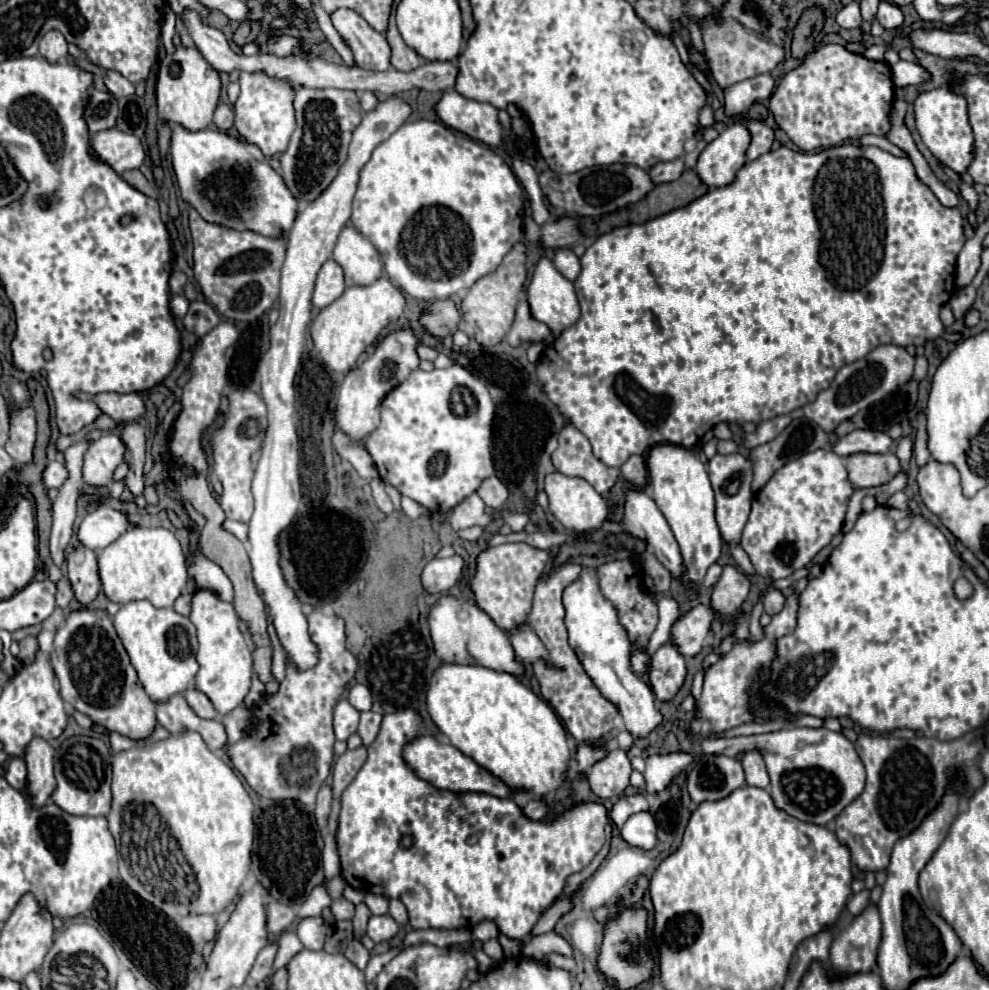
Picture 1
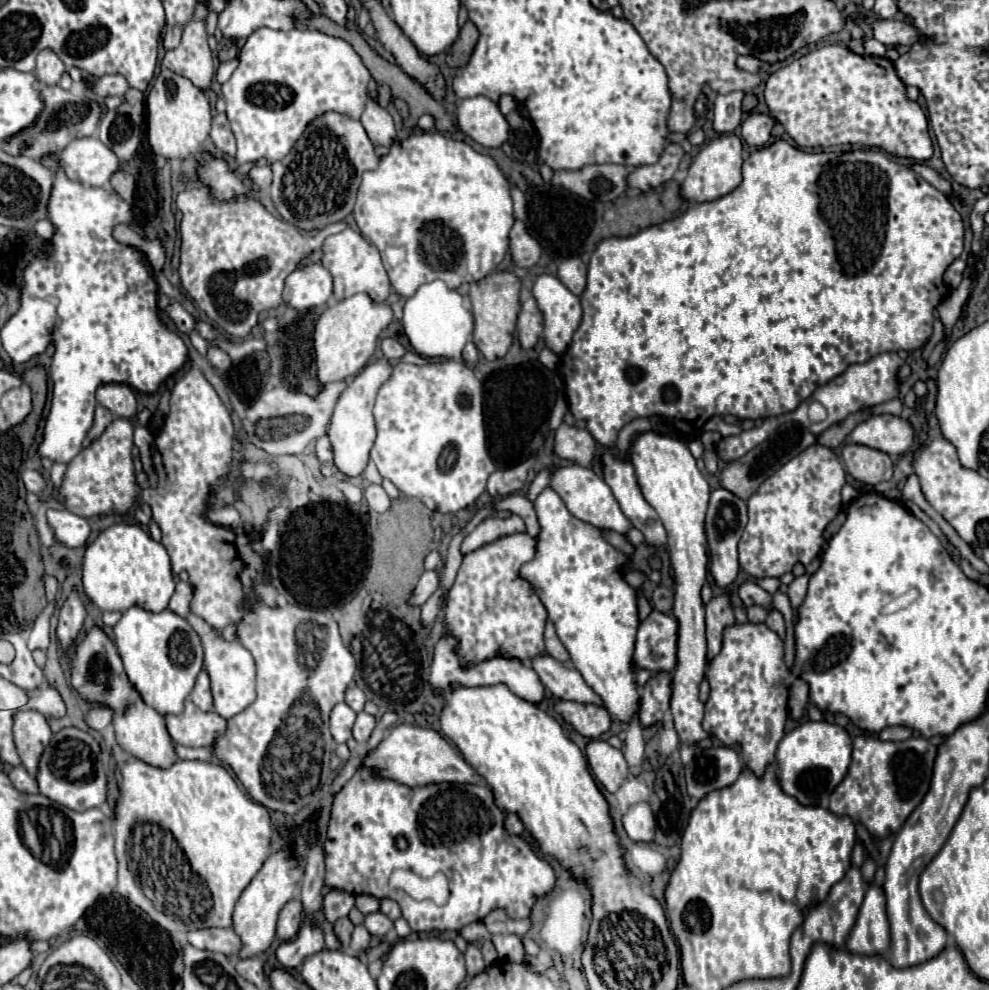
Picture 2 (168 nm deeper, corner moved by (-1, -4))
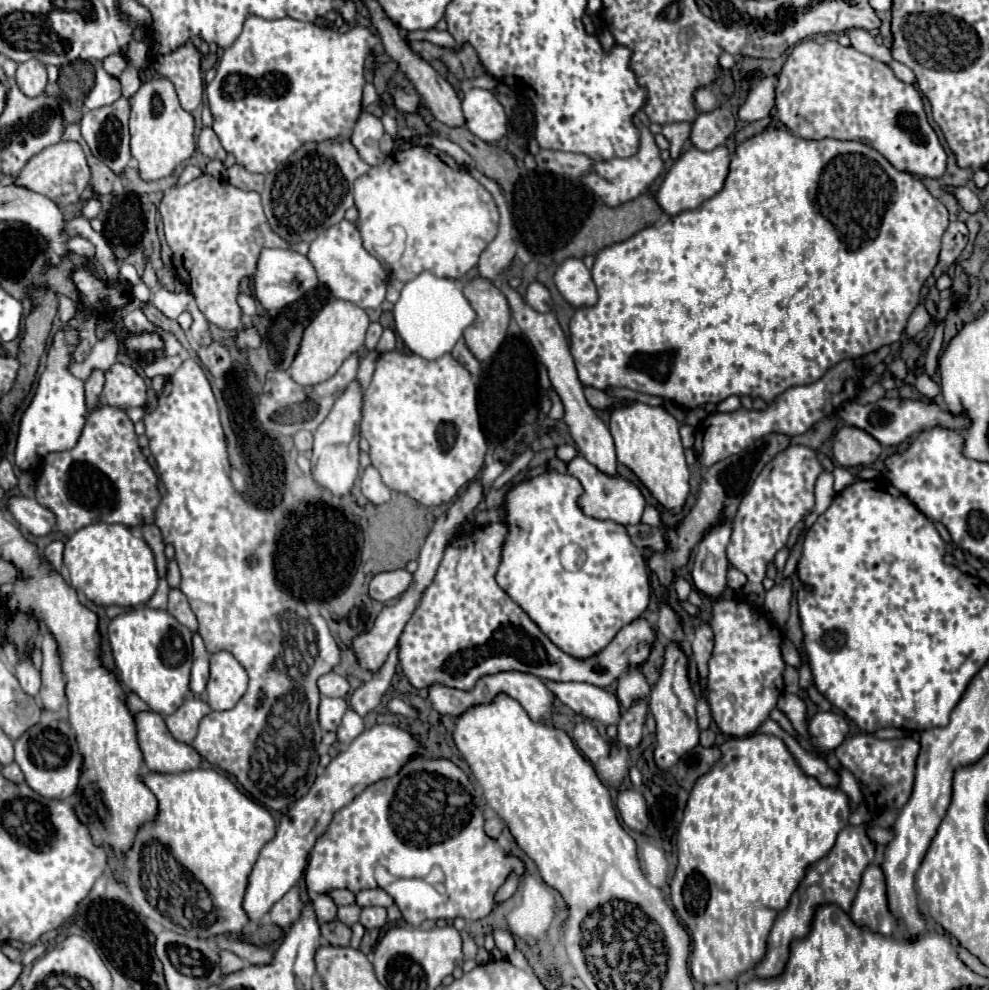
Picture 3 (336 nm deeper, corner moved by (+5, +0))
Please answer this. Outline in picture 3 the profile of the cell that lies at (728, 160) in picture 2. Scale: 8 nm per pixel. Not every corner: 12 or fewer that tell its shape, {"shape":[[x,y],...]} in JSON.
{"shape":[[690,147],[656,195],[668,215],[724,187],[730,151]]}

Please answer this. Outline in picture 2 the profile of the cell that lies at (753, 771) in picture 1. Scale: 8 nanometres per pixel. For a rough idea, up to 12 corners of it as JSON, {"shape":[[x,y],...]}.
{"shape":[[724,629],[704,731],[762,775],[784,737],[784,643]]}

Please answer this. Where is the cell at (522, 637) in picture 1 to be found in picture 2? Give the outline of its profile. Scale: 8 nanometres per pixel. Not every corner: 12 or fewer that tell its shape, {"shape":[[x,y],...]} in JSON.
{"shape":[[552,657],[530,661],[560,701],[604,705],[576,669]]}

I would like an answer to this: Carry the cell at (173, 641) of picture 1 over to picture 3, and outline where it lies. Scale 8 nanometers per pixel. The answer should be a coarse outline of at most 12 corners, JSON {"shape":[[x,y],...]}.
{"shape":[[138,607],[108,625],[120,681],[154,713],[188,693],[192,633]]}

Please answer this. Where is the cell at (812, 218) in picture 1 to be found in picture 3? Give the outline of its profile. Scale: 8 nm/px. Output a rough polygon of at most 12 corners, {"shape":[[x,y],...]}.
{"shape":[[768,129],[594,255],[584,387],[772,403],[896,343],[946,207]]}

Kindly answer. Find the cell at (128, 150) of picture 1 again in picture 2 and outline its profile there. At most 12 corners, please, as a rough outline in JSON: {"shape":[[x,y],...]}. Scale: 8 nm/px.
{"shape":[[96,137],[60,153],[70,181],[106,187],[120,163]]}

